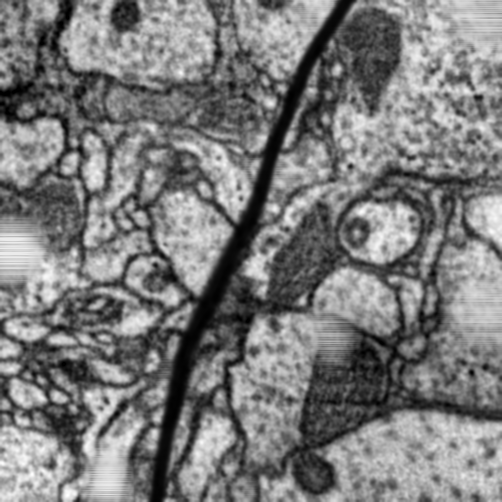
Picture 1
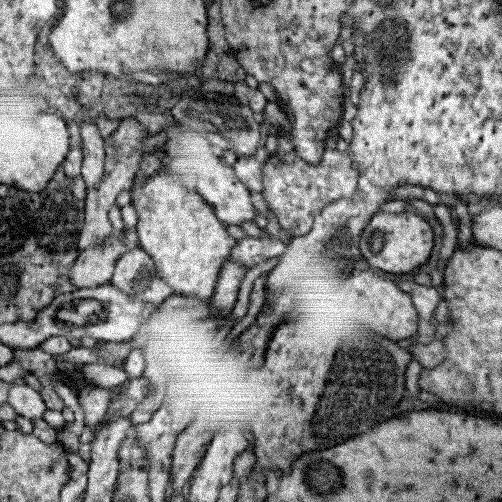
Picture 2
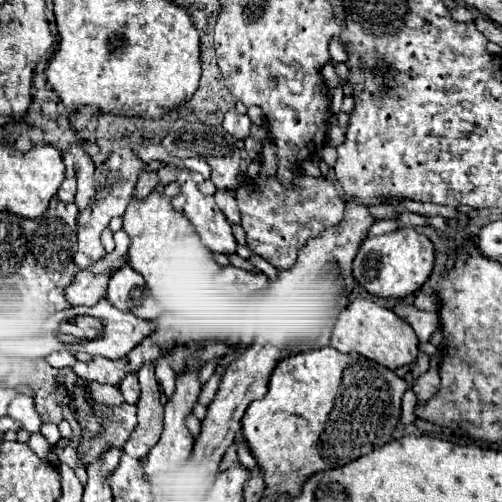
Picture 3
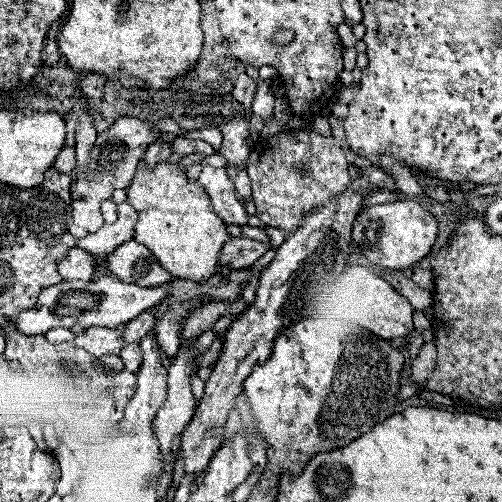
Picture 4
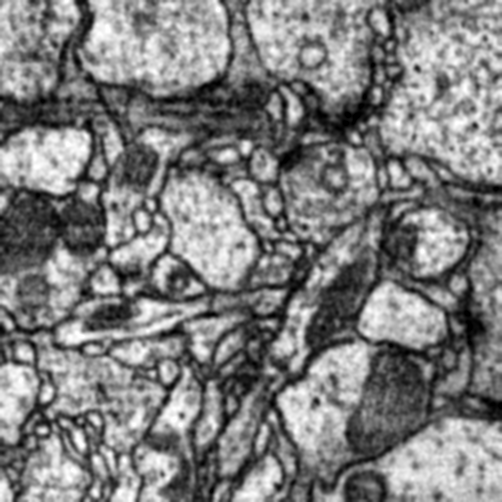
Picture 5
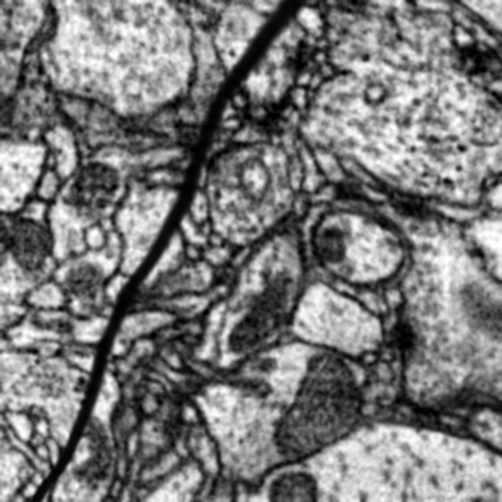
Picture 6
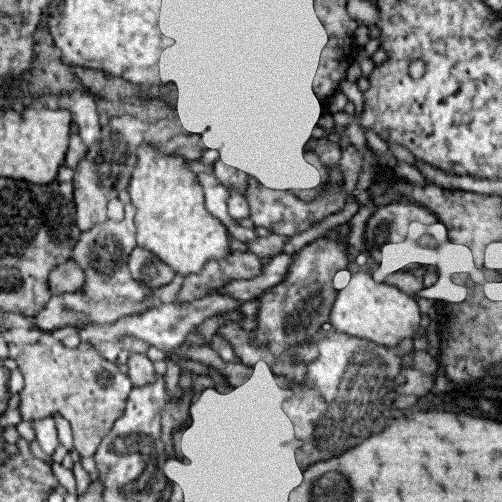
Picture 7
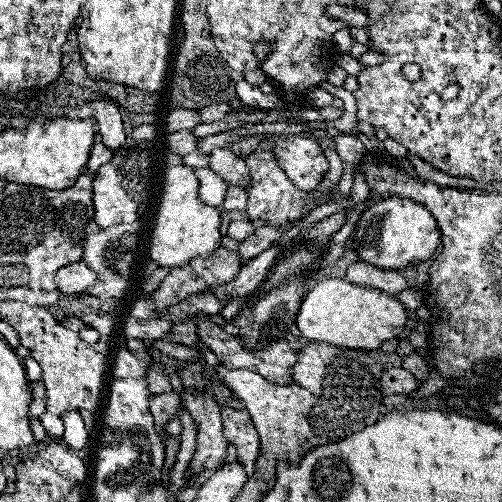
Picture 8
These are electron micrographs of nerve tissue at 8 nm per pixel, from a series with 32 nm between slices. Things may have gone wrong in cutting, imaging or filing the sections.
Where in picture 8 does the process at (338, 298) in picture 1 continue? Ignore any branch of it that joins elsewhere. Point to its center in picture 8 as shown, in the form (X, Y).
(355, 319)

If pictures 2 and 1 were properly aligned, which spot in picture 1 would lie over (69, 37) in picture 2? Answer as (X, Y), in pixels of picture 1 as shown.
(74, 40)

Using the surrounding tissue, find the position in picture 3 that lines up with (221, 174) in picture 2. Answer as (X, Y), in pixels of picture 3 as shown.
(203, 201)

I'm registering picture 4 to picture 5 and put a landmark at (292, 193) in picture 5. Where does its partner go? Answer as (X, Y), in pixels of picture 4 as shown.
(261, 183)

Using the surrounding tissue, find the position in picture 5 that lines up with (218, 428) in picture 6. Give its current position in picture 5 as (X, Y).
(296, 427)

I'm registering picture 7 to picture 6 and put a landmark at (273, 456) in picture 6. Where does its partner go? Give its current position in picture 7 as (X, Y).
(309, 453)

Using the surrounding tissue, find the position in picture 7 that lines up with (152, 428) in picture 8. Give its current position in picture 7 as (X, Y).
(160, 436)

